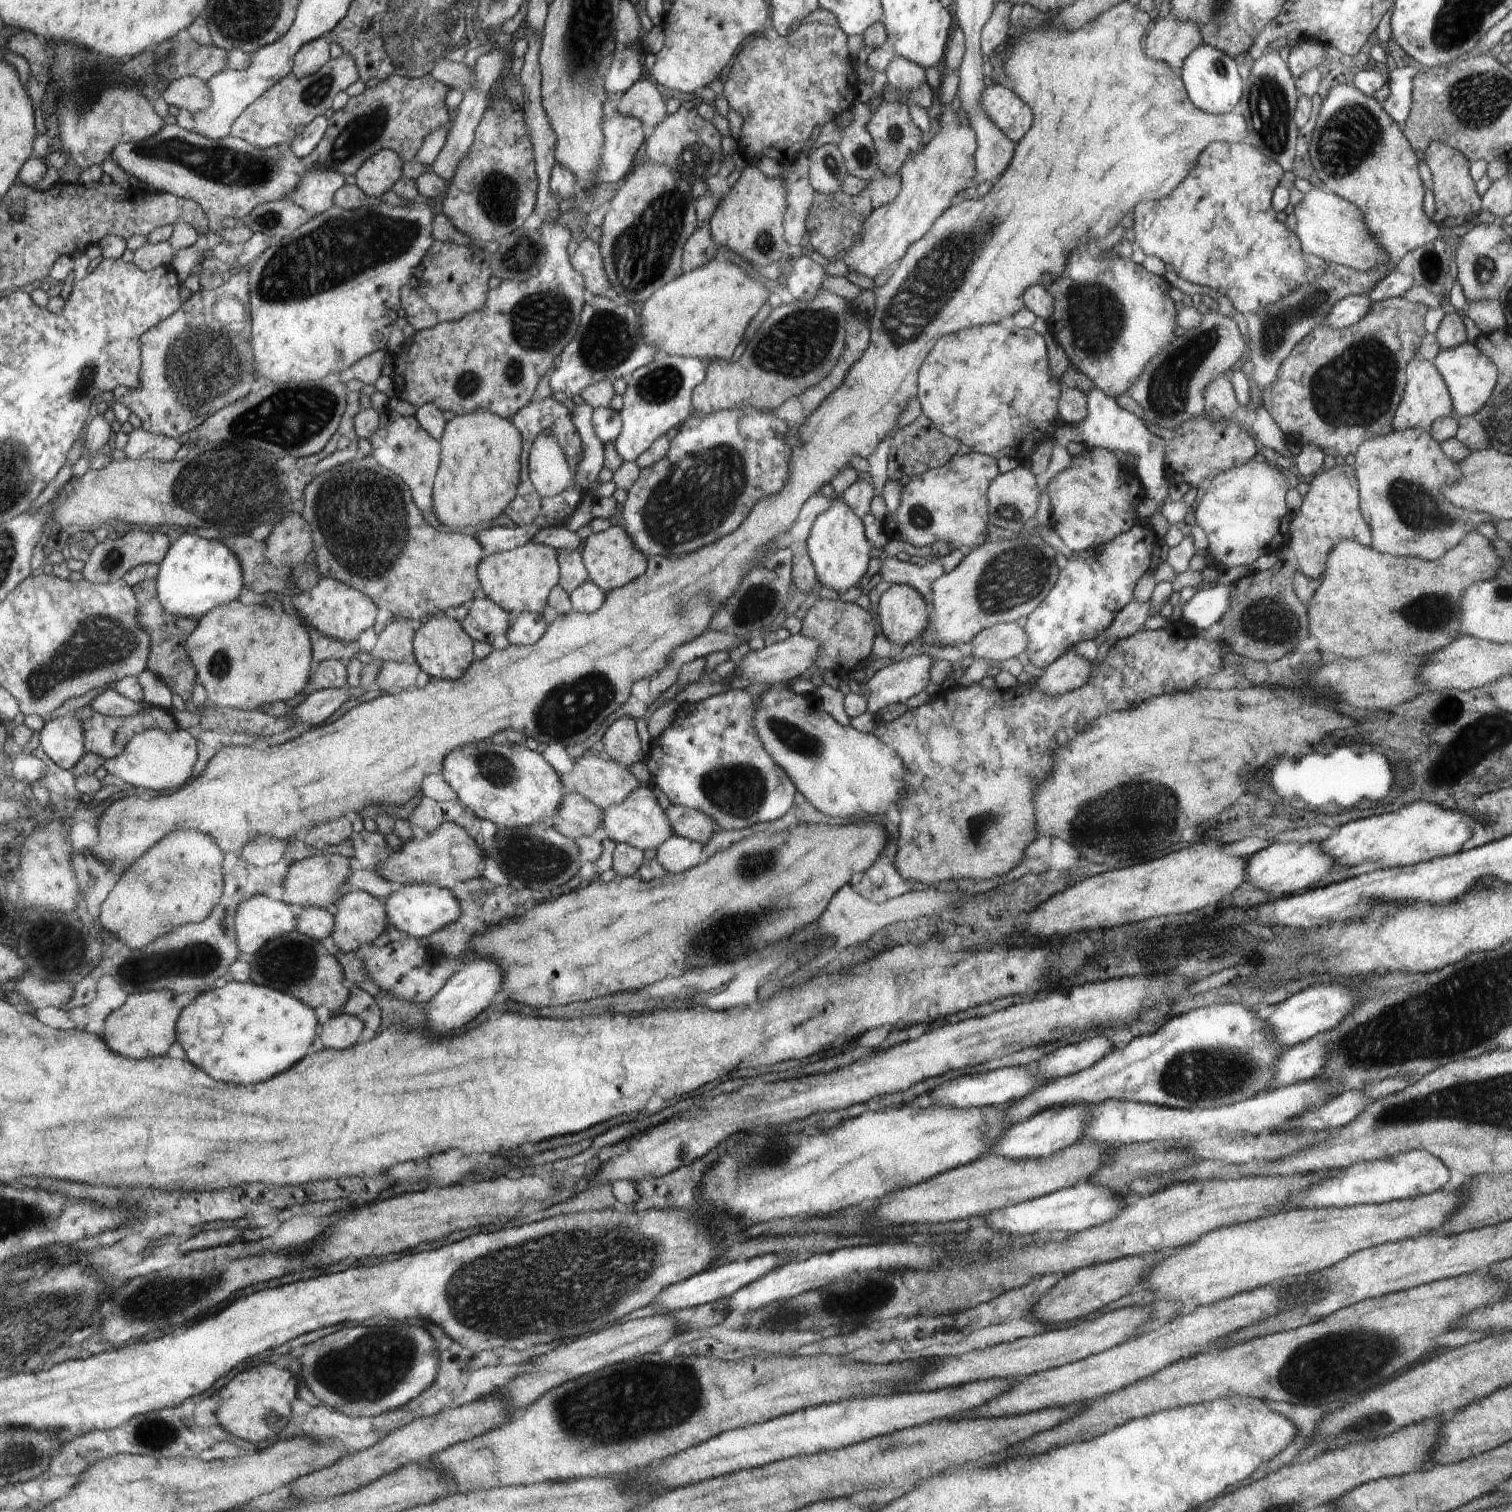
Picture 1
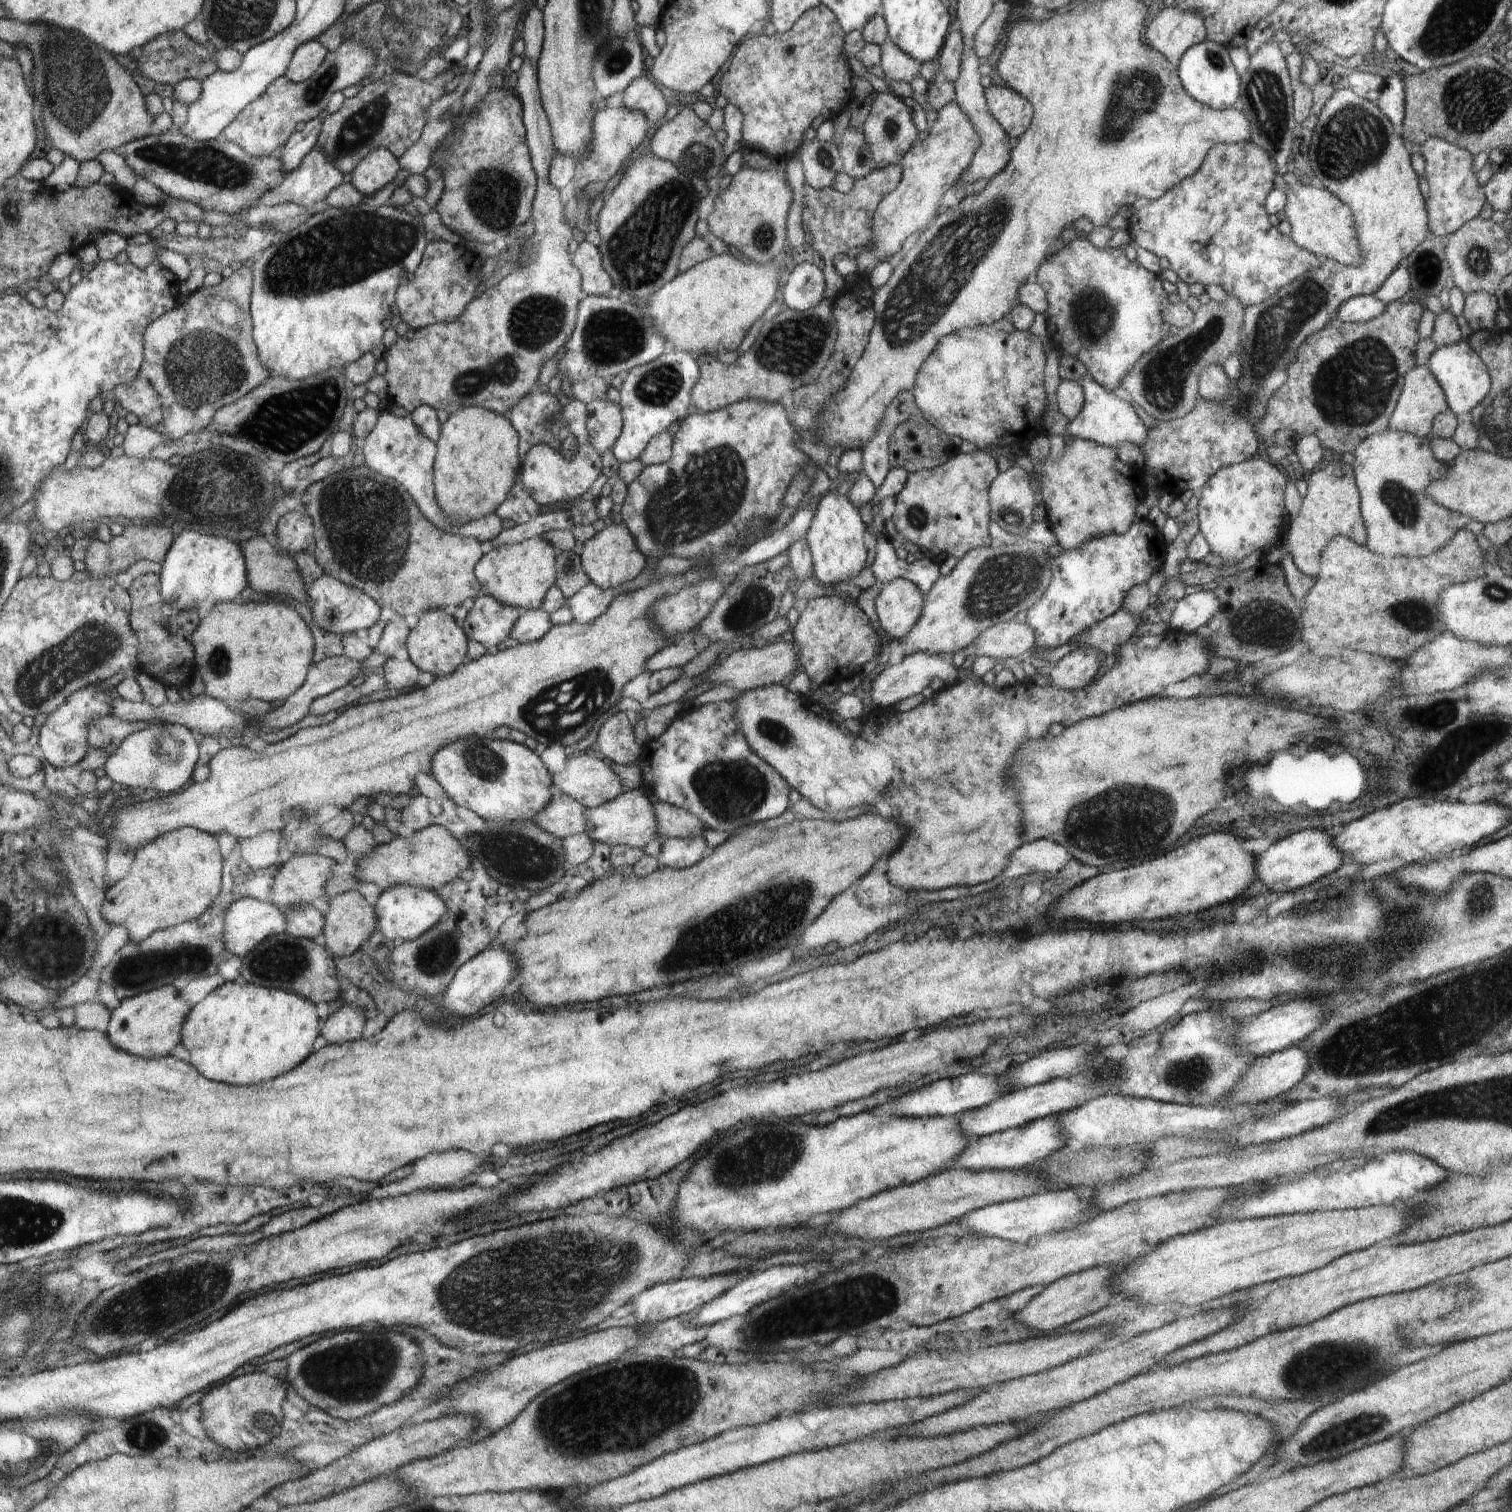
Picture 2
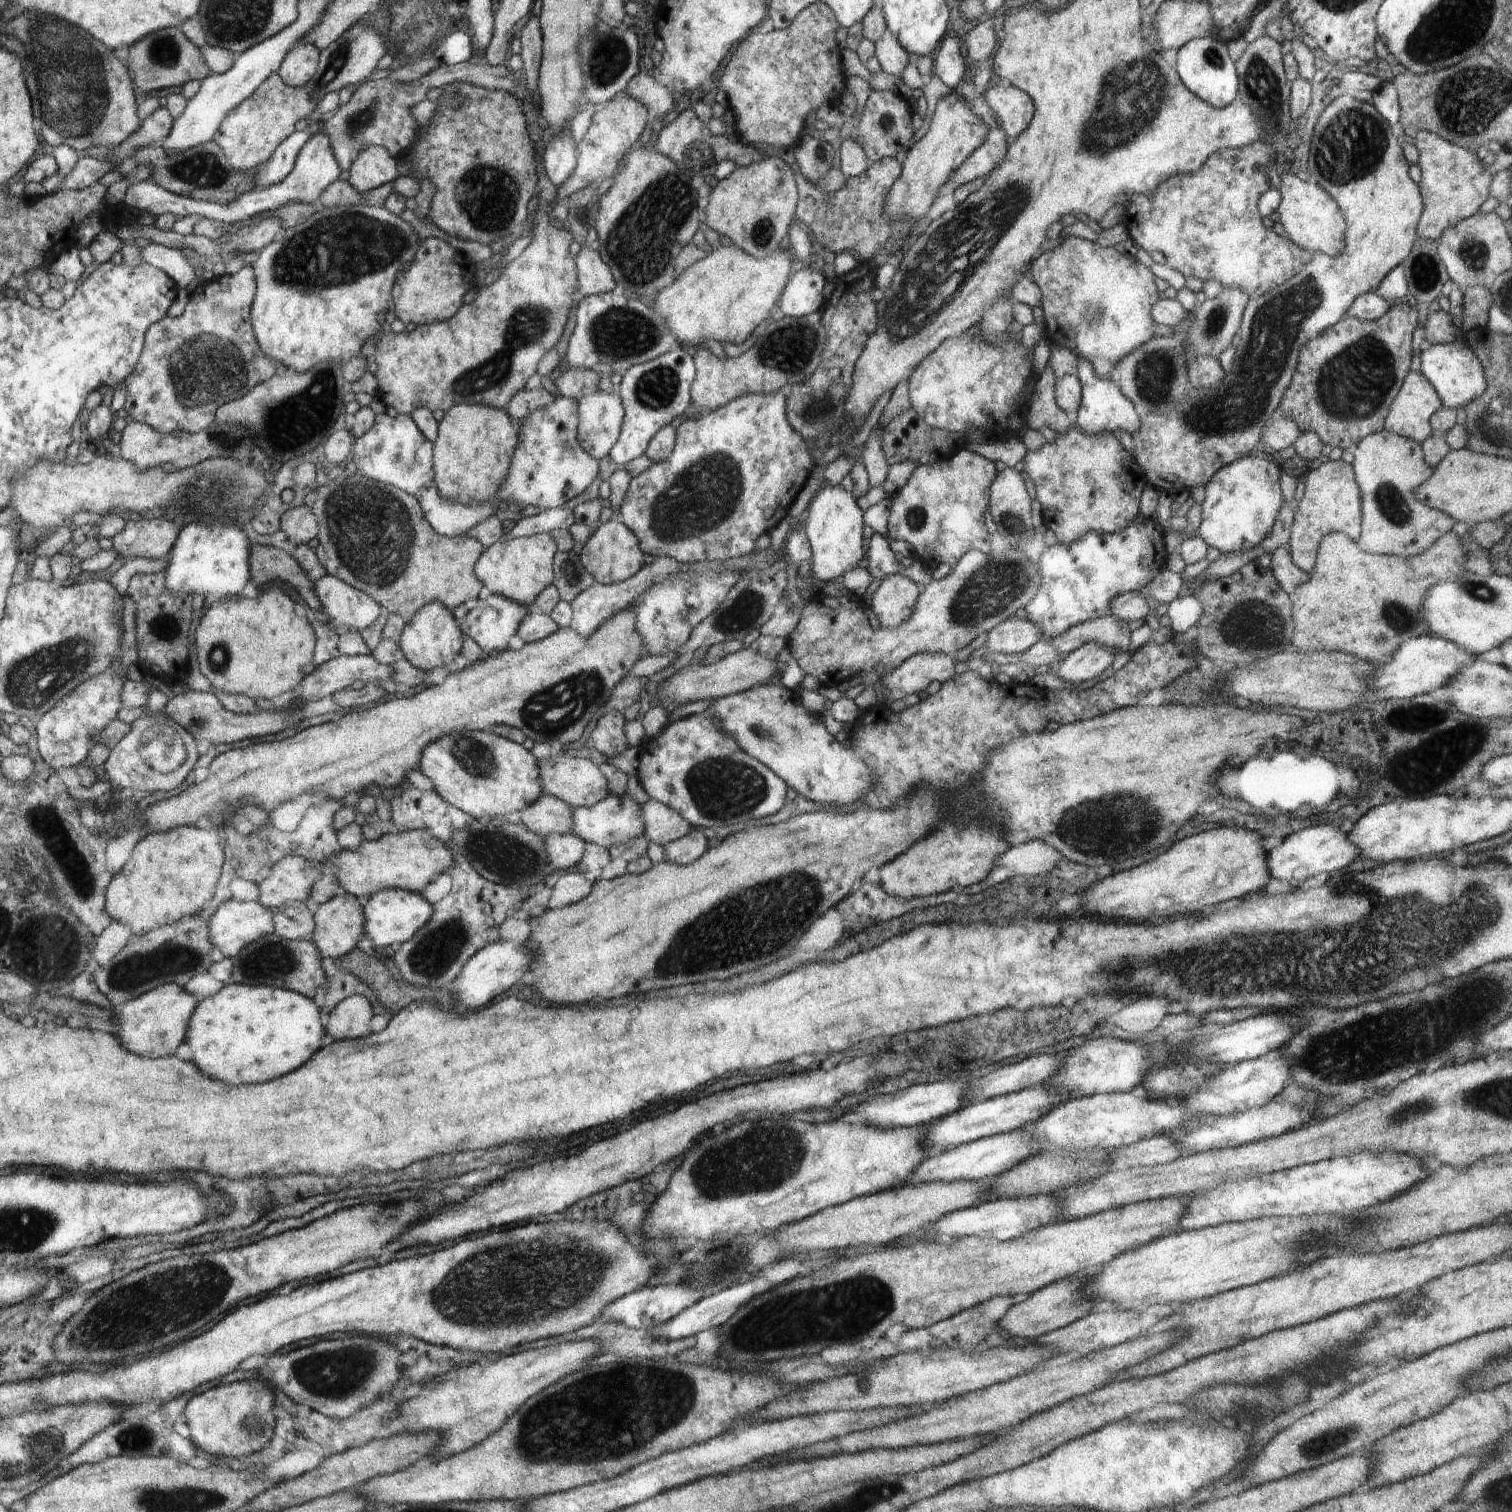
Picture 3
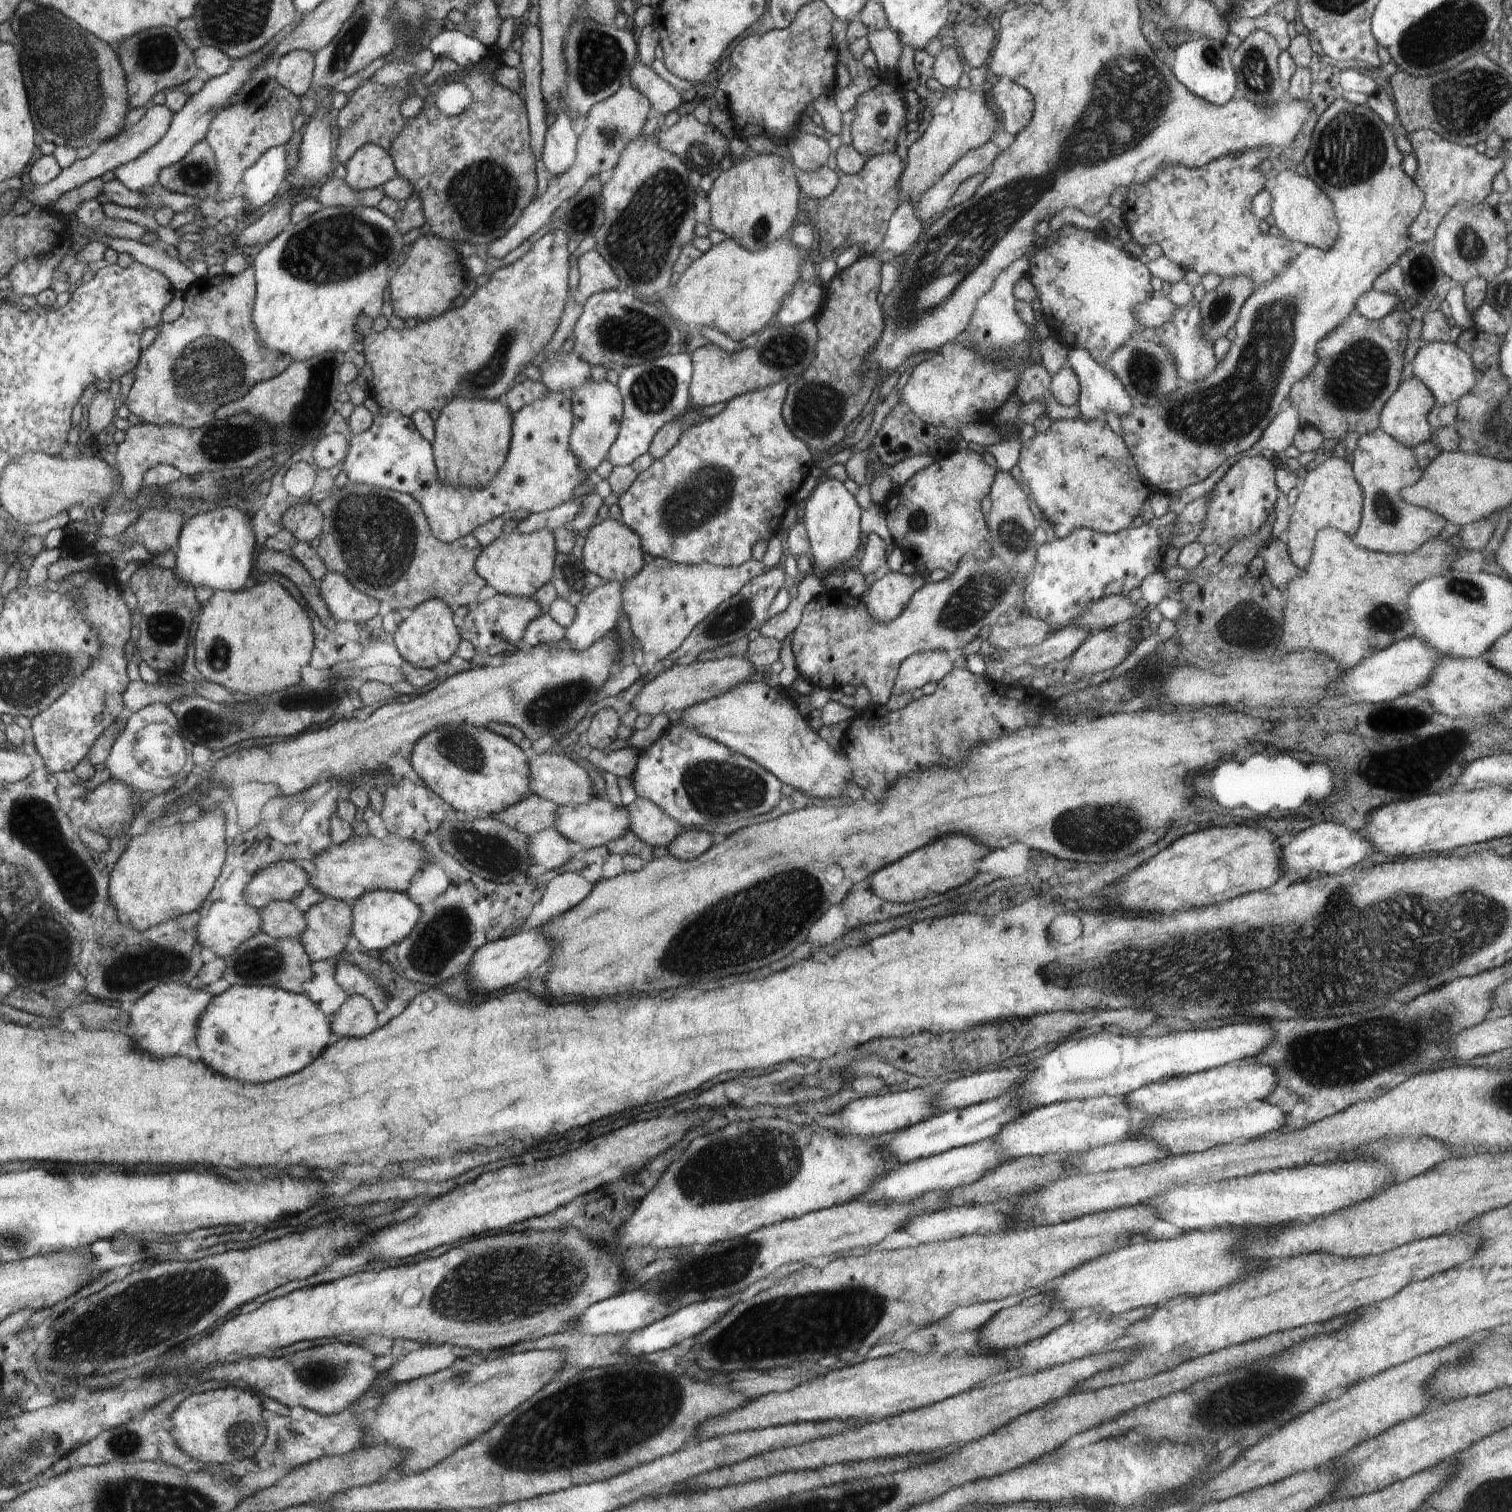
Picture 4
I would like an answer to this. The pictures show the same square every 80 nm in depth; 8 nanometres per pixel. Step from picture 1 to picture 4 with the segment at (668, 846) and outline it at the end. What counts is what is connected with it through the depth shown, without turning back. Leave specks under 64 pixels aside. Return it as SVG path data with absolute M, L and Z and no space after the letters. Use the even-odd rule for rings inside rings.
M684 828L667 849L673 857L689 861L706 853L717 839L703 828Z

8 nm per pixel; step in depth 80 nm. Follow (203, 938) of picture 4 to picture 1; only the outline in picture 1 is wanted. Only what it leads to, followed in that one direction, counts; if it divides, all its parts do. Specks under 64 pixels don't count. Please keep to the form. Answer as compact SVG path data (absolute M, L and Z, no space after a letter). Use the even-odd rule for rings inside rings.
M265 895L242 902L235 917L240 954L256 954L272 939L296 930L297 915L288 906Z

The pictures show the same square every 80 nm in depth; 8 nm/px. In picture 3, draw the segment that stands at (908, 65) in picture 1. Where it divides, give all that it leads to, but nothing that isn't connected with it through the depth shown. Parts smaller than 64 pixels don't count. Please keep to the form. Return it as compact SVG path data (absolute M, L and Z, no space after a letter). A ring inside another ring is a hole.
M888 29L874 44L875 56L881 70L901 78L904 68L911 60L911 55Z

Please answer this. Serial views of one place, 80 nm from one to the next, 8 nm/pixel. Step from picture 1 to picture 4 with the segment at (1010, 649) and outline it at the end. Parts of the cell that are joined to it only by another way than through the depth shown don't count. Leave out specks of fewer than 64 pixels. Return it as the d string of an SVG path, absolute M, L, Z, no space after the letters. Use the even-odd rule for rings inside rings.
M1026 615L1014 619L1010 624L994 624L988 640L997 652L1008 651L1010 647L1029 649L1040 644L1054 631L1056 629L1042 619Z

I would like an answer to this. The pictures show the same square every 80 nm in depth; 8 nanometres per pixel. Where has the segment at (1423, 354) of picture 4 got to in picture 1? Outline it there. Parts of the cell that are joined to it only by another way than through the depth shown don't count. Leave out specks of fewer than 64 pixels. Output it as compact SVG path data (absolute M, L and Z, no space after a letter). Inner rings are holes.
M1462 343L1451 349L1444 349L1432 362L1446 381L1453 400L1454 412L1458 416L1475 415L1487 403L1497 383L1497 366L1474 343Z

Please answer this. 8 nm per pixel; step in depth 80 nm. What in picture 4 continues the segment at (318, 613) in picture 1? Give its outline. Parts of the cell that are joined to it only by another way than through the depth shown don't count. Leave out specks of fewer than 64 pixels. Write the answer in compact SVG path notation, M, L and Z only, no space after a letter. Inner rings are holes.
M327 572L320 580L320 594L337 621L367 623L378 615L379 601L360 592L342 573Z

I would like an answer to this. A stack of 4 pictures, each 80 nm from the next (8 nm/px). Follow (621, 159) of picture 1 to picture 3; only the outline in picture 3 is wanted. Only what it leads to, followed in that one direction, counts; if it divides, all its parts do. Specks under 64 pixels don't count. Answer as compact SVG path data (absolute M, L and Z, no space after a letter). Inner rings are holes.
M625 94L622 100L612 99L608 106L595 112L582 140L578 143L578 164L571 178L557 188L557 202L577 190L588 187L592 182L616 175L618 161L630 150L630 146L640 138L648 109L639 100Z

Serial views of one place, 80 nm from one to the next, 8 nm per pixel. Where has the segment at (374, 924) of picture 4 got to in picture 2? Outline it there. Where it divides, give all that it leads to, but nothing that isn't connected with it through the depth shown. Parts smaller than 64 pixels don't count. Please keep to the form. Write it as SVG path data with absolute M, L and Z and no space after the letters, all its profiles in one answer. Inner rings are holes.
M396 885L382 891L375 904L379 916L380 930L386 942L395 940L413 941L424 932L435 927L440 921L447 919L447 902L436 891L408 885Z

